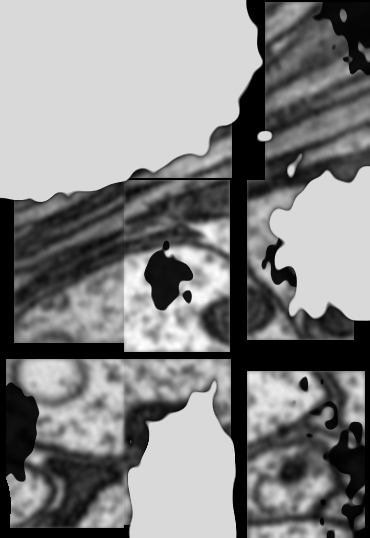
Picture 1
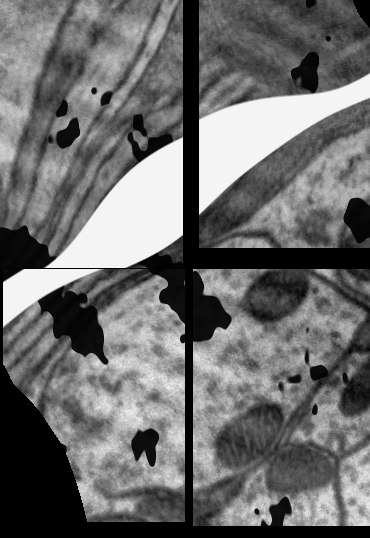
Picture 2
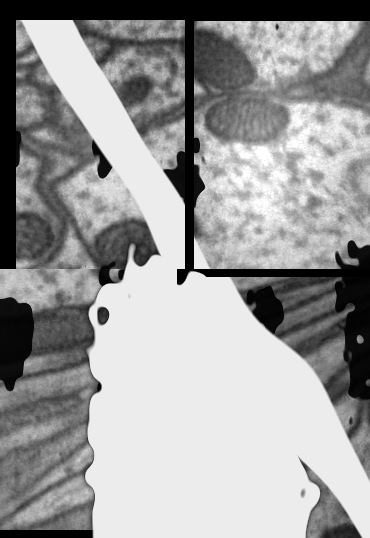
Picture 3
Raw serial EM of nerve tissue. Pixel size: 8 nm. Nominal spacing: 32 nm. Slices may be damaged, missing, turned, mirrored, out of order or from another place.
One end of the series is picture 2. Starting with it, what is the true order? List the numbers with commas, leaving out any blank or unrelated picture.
2, 3, 1

